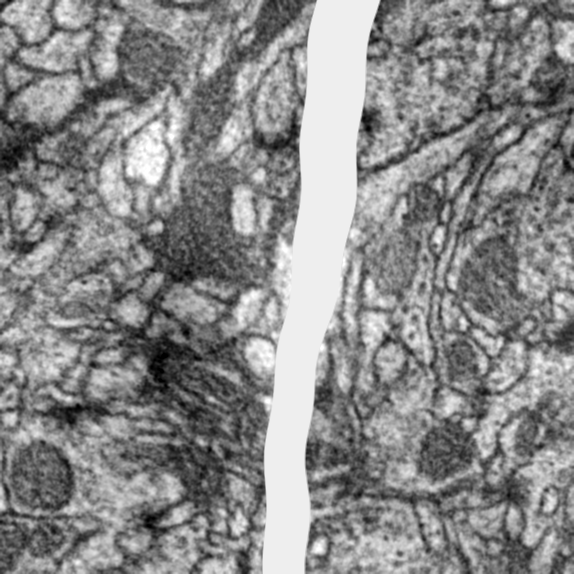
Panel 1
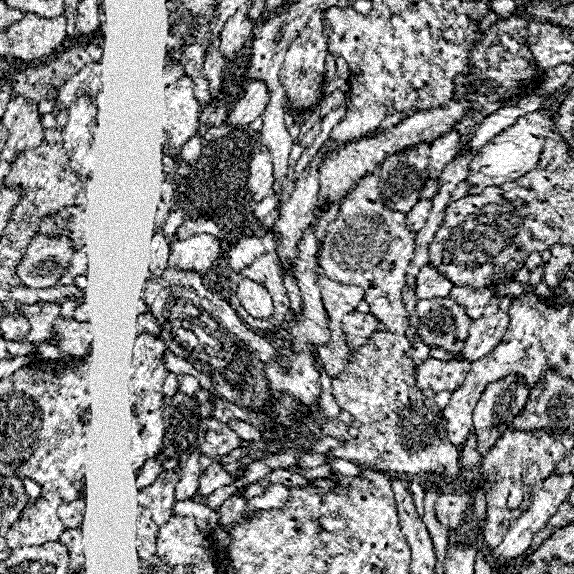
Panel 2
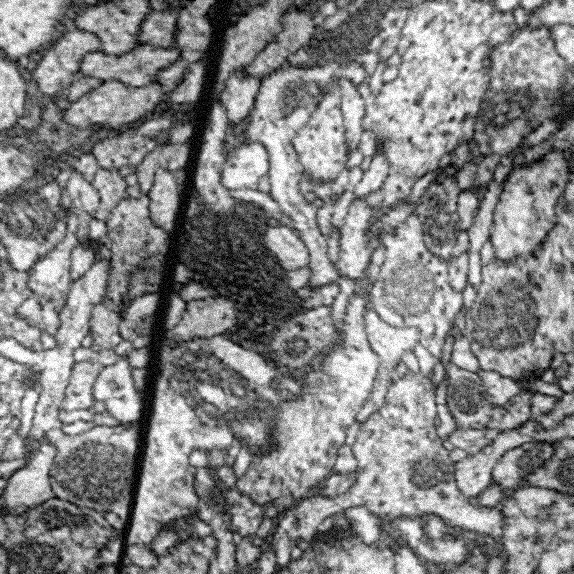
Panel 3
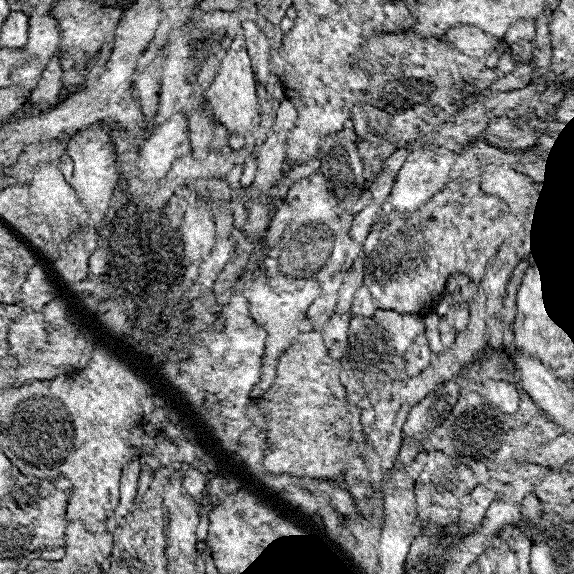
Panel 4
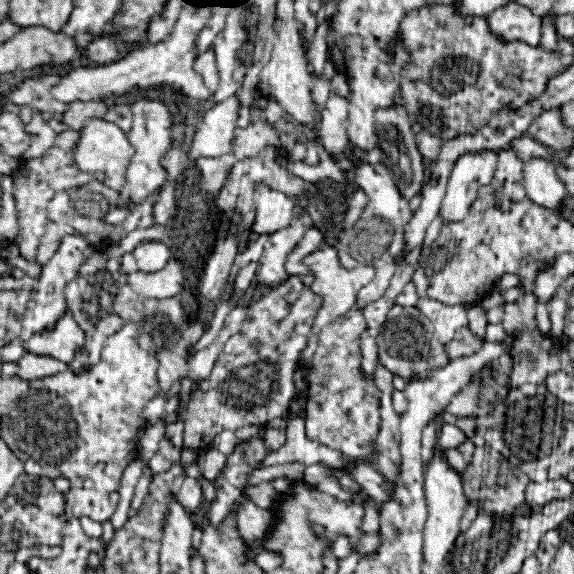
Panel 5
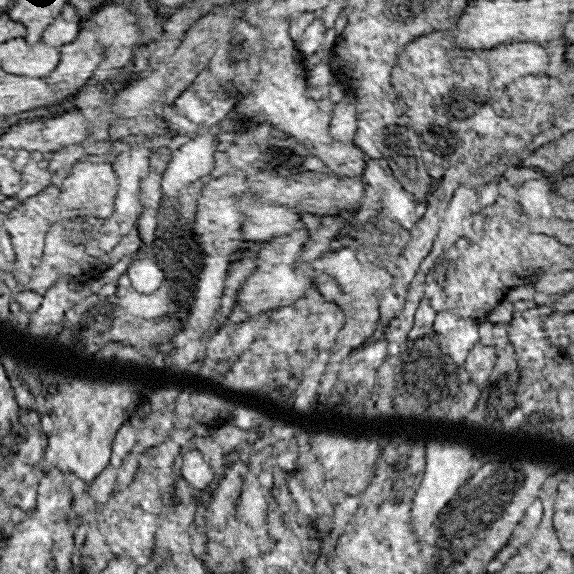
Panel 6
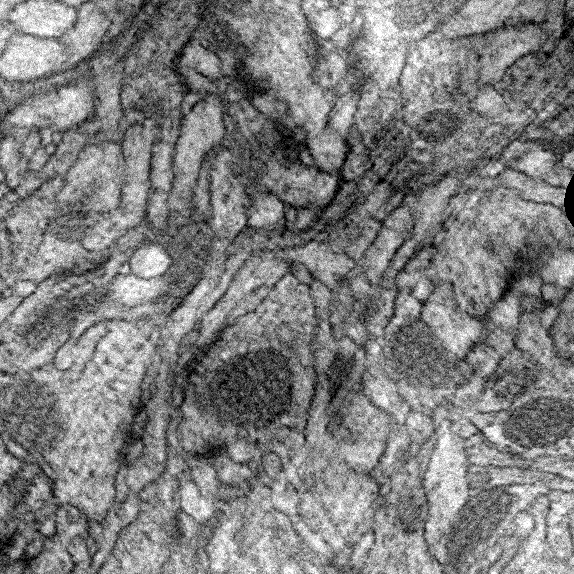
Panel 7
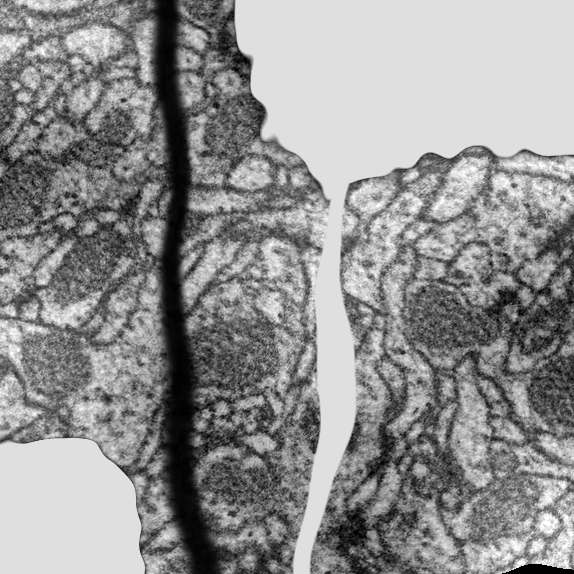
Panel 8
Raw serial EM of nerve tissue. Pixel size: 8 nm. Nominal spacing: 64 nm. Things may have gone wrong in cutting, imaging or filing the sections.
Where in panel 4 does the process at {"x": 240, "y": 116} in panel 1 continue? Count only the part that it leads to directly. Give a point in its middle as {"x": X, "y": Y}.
{"x": 156, "y": 156}

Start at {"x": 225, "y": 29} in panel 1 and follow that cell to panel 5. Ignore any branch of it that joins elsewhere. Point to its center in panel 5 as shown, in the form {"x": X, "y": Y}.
{"x": 206, "y": 66}

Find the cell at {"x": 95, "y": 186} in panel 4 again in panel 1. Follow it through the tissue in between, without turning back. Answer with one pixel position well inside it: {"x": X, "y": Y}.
{"x": 145, "y": 159}

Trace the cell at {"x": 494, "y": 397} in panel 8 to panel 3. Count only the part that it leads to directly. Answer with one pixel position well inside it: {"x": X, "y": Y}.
{"x": 492, "y": 496}

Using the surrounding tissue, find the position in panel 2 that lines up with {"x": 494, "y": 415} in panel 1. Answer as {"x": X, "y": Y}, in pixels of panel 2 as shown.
{"x": 471, "y": 386}

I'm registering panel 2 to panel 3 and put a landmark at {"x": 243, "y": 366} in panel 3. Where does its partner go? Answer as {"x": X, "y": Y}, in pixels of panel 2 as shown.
{"x": 212, "y": 310}

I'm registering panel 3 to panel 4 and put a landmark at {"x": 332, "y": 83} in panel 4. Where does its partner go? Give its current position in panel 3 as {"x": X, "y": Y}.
{"x": 432, "y": 120}

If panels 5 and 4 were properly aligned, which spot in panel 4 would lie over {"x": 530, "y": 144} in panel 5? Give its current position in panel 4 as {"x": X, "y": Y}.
{"x": 485, "y": 147}

